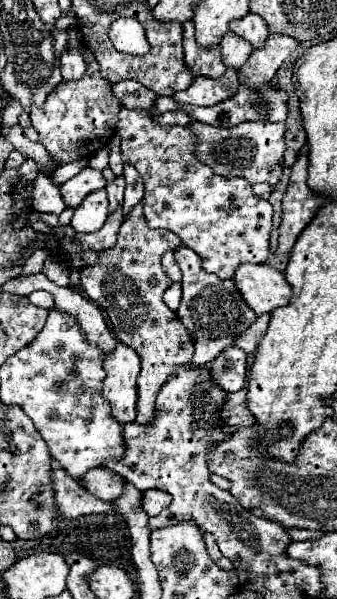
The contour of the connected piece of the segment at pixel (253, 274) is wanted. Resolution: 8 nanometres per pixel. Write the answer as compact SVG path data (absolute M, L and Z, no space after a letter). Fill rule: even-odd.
M243 263L237 267L233 279L243 299L257 315L271 313L275 307L287 305L293 295L285 275L269 265Z

